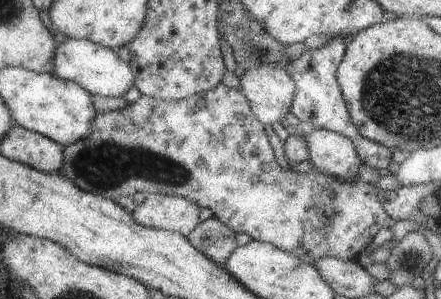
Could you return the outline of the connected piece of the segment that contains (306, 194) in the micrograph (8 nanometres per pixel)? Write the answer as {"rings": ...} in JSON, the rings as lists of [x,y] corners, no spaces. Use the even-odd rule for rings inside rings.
{"rings":[[[219,84],[215,89],[205,93],[198,93],[182,100],[164,100],[141,95],[136,102],[127,104],[123,109],[113,110],[112,112],[99,112],[96,115],[92,132],[81,141],[64,146],[64,166],[63,175],[71,178],[81,189],[88,192],[93,192],[95,195],[105,196],[107,199],[117,199],[121,196],[132,196],[139,191],[146,191],[149,194],[175,195],[192,199],[200,204],[201,207],[208,207],[227,227],[233,229],[237,233],[247,233],[253,240],[260,242],[269,242],[288,252],[301,255],[302,258],[314,266],[323,258],[337,258],[340,260],[357,261],[357,255],[364,252],[366,247],[372,241],[373,237],[381,231],[393,227],[397,223],[397,218],[394,218],[381,203],[380,187],[375,187],[374,184],[365,183],[358,178],[352,182],[344,182],[335,176],[321,173],[319,169],[314,172],[296,172],[292,170],[283,170],[275,159],[275,151],[269,143],[269,135],[265,131],[264,123],[253,113],[252,105],[247,99],[243,91]]]}

